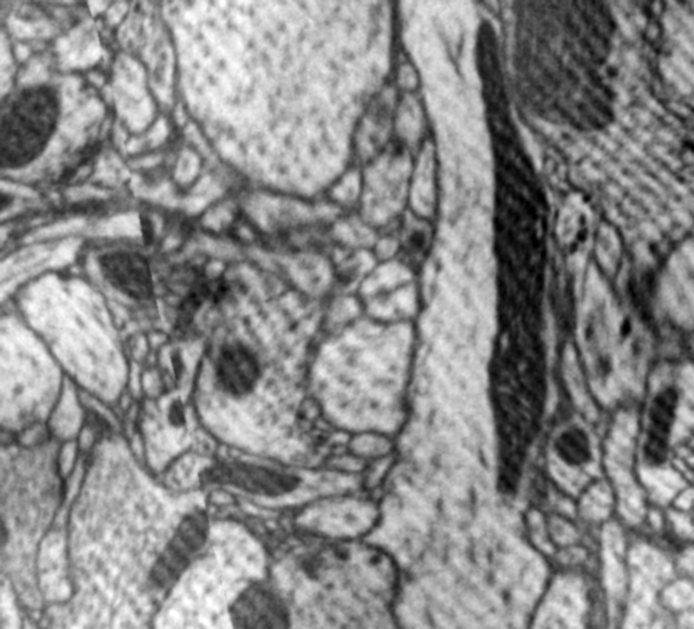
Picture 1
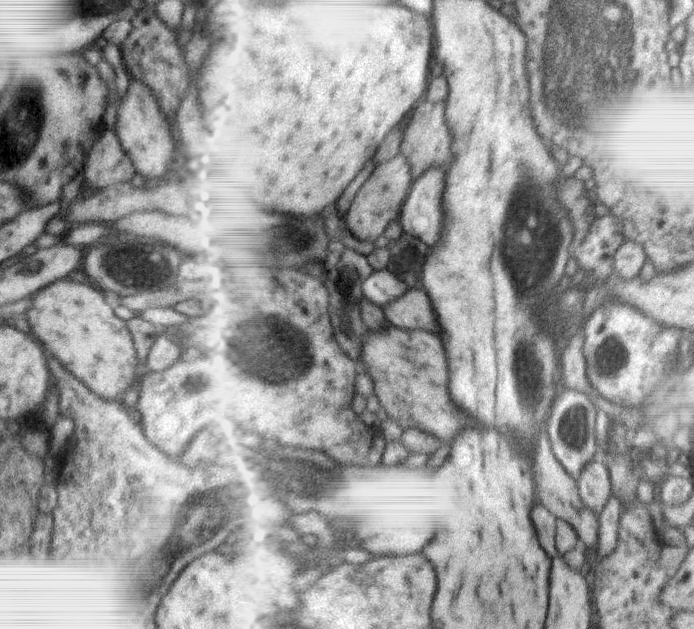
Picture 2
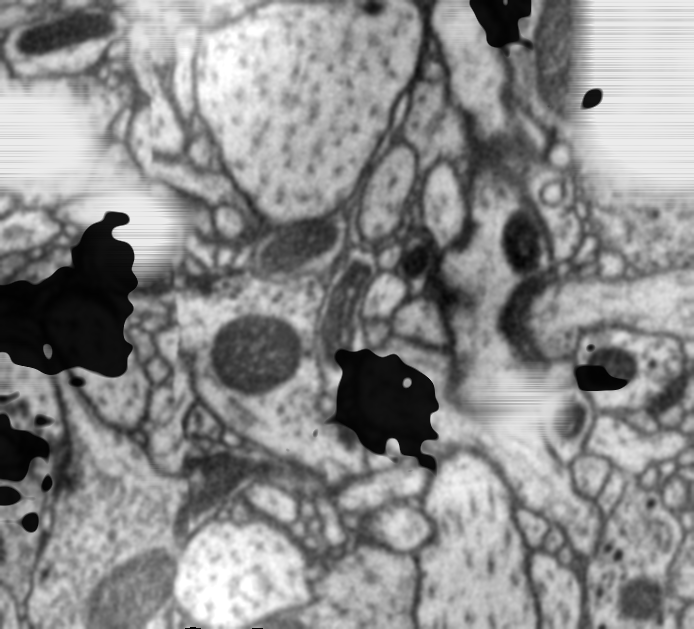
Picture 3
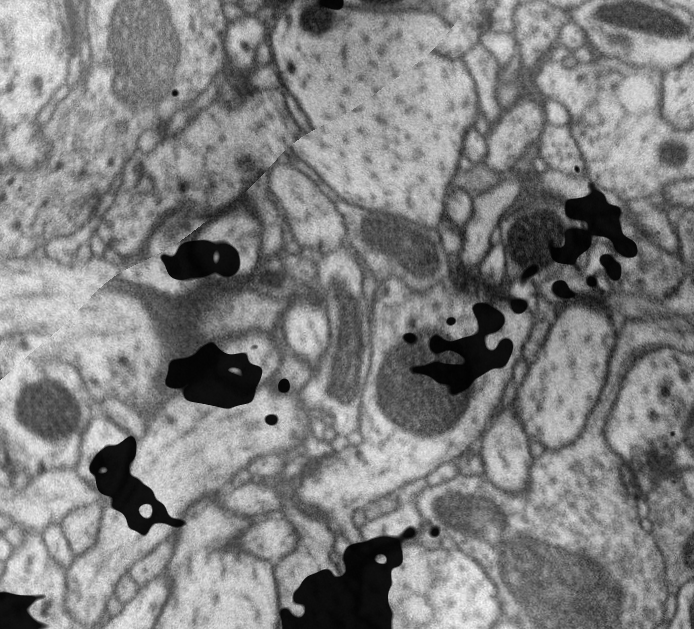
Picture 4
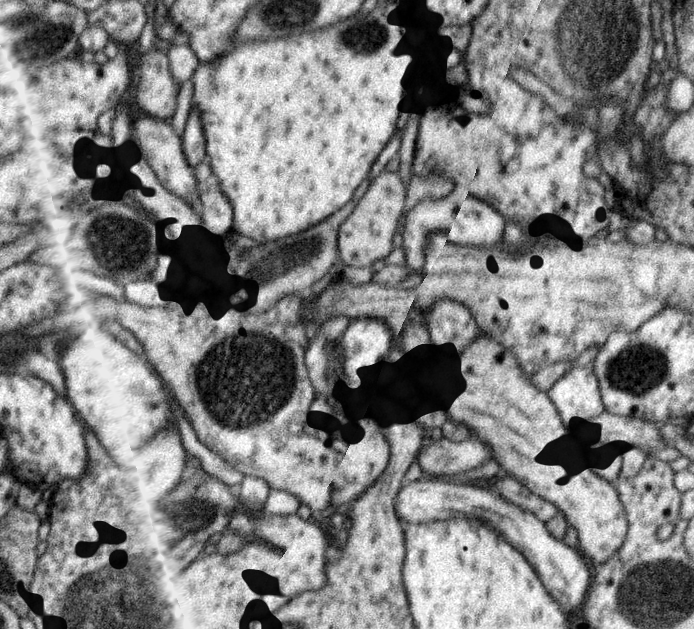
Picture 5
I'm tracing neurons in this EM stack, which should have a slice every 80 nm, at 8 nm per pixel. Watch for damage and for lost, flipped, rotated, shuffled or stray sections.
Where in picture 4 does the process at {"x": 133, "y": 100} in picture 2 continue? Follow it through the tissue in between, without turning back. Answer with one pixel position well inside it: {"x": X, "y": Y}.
{"x": 520, "y": 126}

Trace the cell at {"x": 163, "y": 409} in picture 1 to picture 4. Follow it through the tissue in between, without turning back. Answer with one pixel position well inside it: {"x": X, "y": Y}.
{"x": 504, "y": 445}

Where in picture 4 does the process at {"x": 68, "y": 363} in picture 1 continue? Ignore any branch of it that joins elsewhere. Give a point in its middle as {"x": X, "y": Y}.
{"x": 568, "y": 372}

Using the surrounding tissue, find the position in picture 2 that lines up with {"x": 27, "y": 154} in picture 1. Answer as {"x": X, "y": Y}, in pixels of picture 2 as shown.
{"x": 27, "y": 144}

